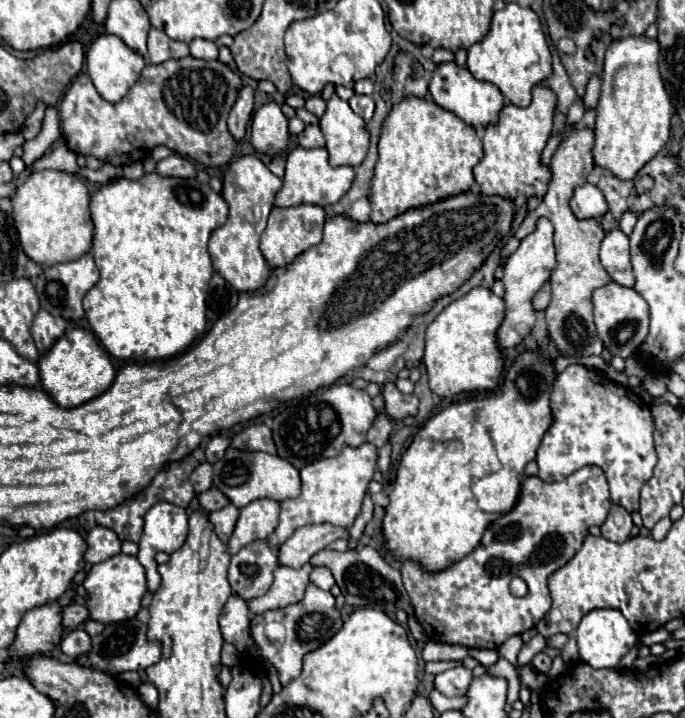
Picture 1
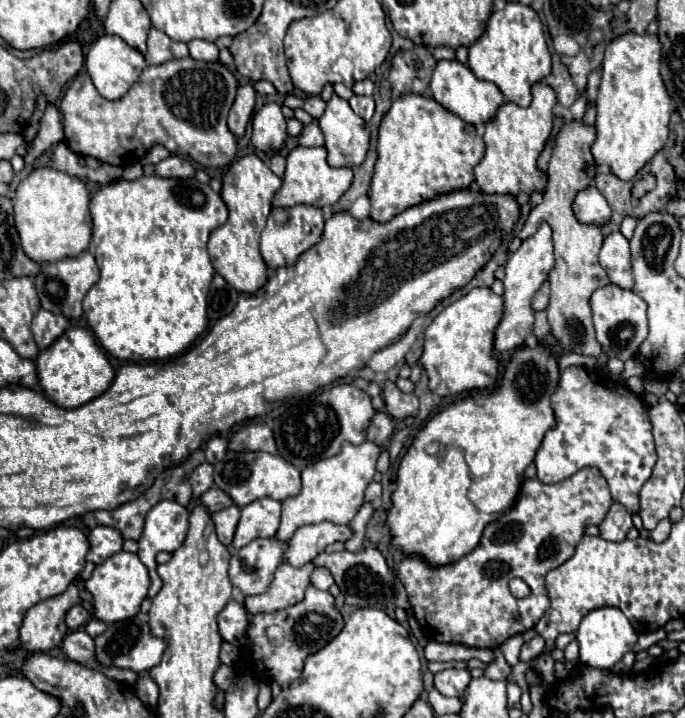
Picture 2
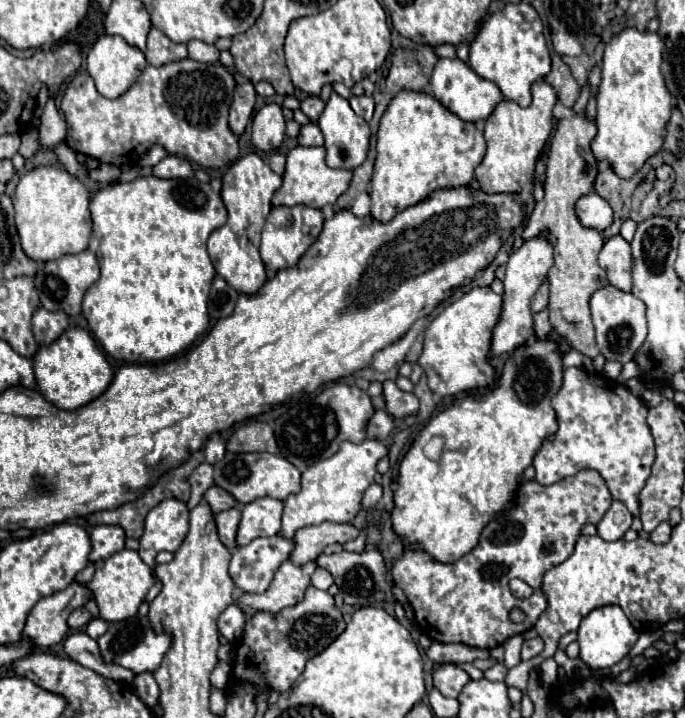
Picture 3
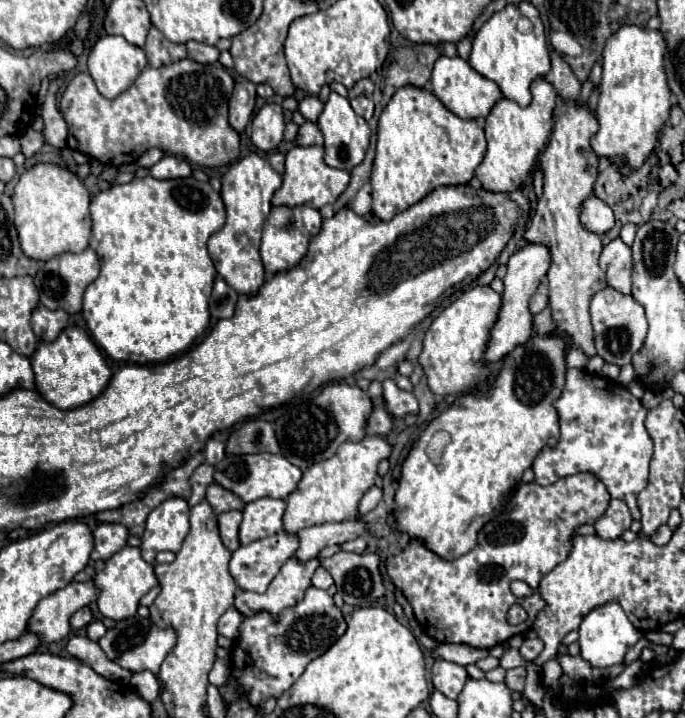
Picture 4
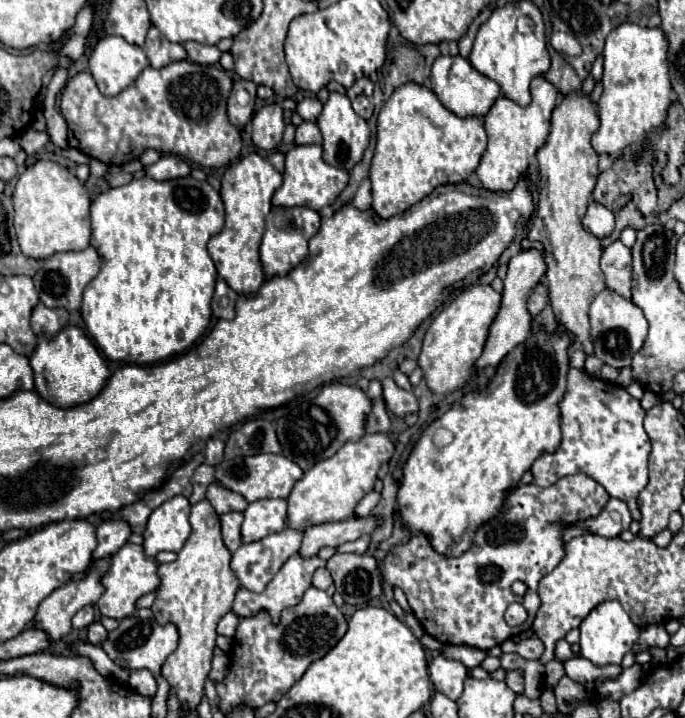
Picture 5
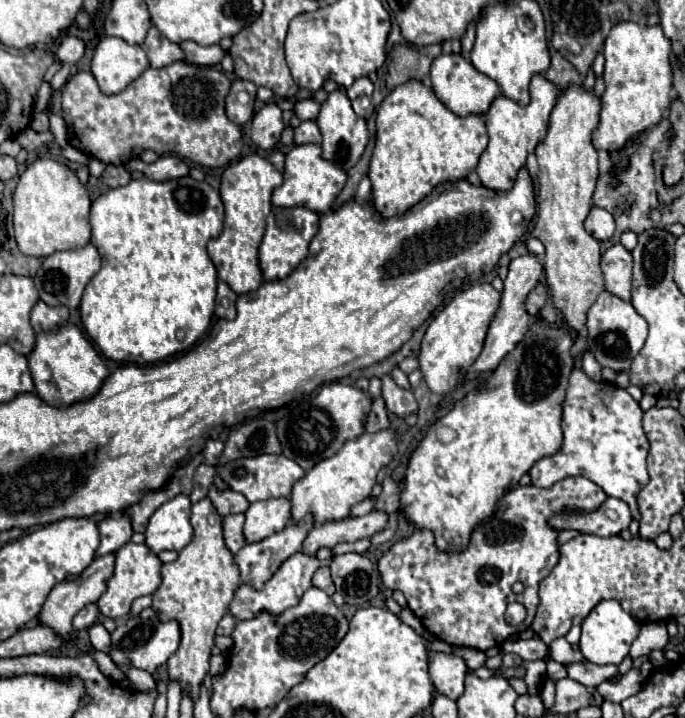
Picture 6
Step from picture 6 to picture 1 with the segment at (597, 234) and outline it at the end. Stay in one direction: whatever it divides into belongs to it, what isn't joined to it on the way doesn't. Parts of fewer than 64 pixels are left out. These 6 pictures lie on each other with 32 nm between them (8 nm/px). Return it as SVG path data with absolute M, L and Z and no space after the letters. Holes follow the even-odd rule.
M584 184L584 188L576 188L574 192L572 212L580 220L600 220L604 214L608 214L608 204L604 200L604 194L596 186Z

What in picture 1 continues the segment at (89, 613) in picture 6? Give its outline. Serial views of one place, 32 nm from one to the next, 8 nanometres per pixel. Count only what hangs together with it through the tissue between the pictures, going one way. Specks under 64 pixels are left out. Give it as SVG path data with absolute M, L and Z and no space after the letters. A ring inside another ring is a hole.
M70 604L68 608L64 608L64 628L66 630L74 630L78 626L82 626L86 620L88 620L88 608L86 606L80 606L80 604Z

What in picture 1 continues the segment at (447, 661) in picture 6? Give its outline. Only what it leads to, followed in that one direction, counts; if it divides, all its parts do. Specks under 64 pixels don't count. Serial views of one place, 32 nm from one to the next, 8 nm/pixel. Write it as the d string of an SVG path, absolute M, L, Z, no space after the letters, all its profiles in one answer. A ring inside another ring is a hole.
M464 666L450 668L446 672L436 674L436 690L442 692L444 696L464 696L472 678L474 678L472 670Z

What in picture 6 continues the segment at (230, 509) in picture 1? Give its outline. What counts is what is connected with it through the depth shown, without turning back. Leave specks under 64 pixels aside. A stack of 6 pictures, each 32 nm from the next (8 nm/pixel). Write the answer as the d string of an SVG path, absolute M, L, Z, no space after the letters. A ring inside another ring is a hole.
M232 514L224 518L224 540L232 554L238 554L238 550L246 546L242 526L244 526L244 514Z

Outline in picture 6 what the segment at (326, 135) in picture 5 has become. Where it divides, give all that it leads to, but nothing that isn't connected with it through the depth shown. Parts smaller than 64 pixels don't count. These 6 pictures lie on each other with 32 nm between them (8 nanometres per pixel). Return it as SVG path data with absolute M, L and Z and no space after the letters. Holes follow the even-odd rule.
M334 90L332 94L328 94L326 102L322 102L322 106L320 106L320 114L316 118L316 124L322 132L322 156L324 156L324 160L328 160L328 162L336 164L336 168L348 172L360 160L360 156L368 144L368 130L366 130L364 118L354 114L350 100L348 100L344 90Z

